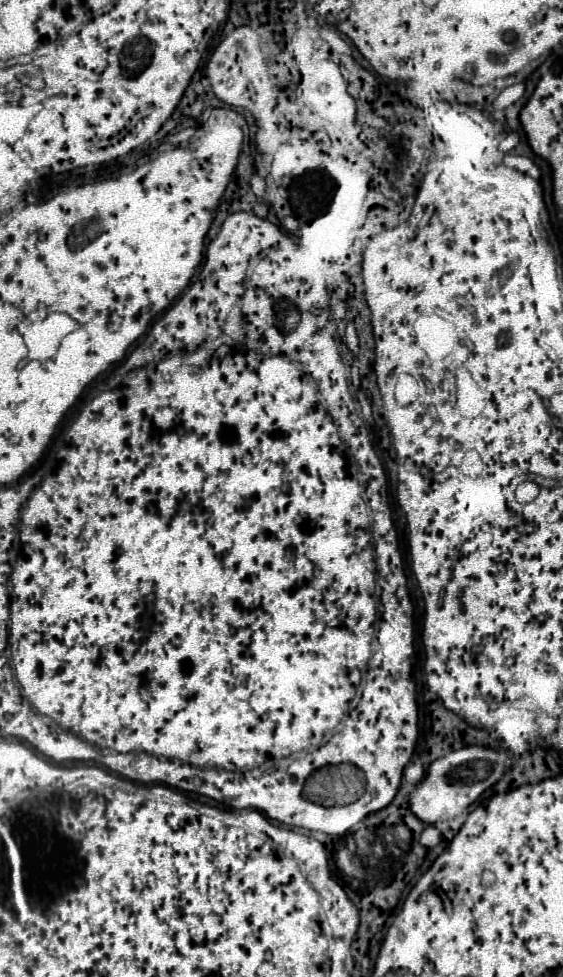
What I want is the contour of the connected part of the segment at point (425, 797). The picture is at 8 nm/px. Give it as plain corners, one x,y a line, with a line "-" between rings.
465,746
461,750
449,752
443,758
437,758
427,768
423,780
409,794
409,808
415,818
425,824
437,824
443,818
455,818
469,806
477,802
477,798
493,786
511,766
511,752
501,748
483,748
483,746

